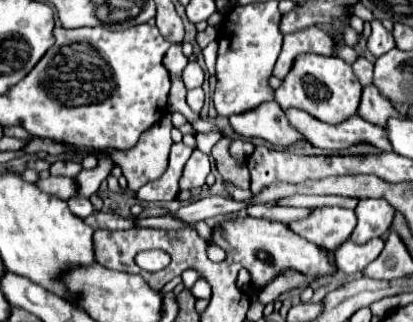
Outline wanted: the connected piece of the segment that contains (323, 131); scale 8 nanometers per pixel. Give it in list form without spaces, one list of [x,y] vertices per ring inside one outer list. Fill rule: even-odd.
[[[284,110],[290,126],[304,134],[314,146],[326,148],[326,150],[342,150],[358,142],[370,142],[378,150],[392,150],[390,142],[386,140],[386,134],[380,126],[366,122],[360,118],[360,114],[354,114],[348,118],[348,122],[340,122],[340,126],[332,126],[328,122],[320,122],[318,118],[312,118],[304,110]]]

